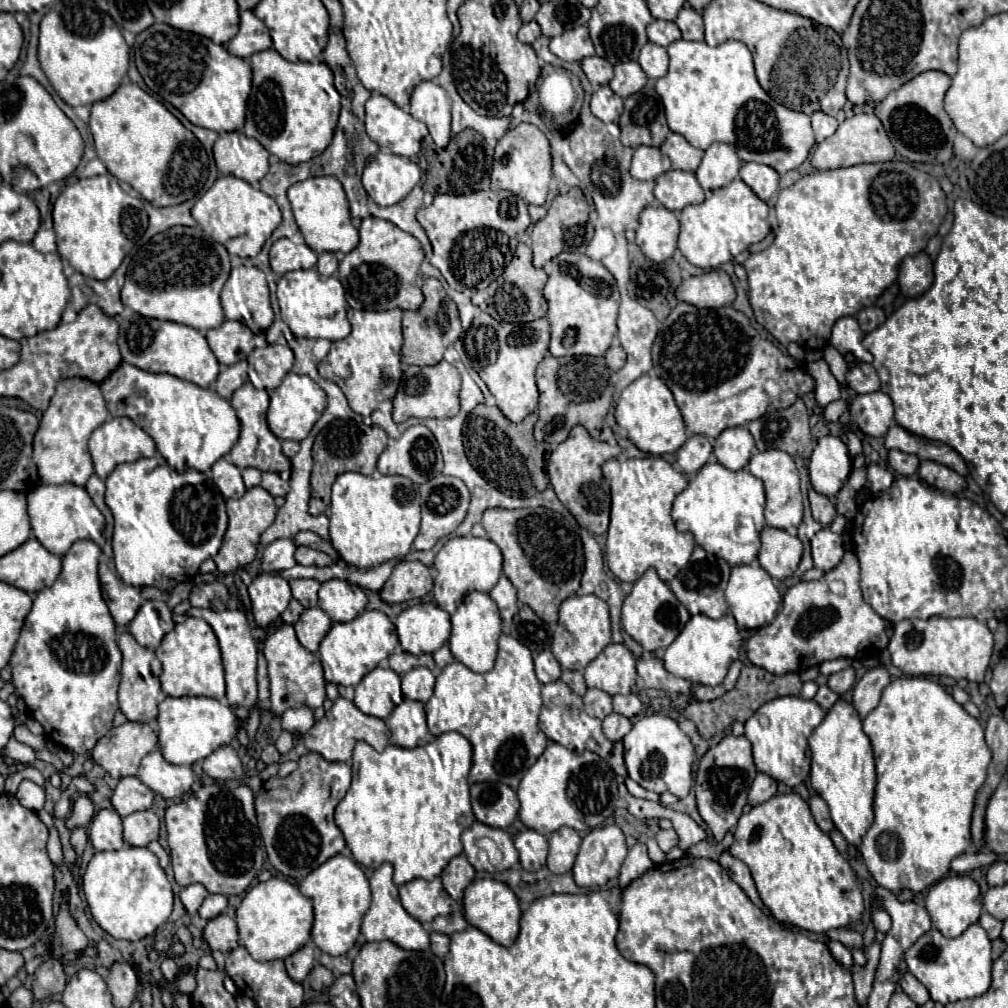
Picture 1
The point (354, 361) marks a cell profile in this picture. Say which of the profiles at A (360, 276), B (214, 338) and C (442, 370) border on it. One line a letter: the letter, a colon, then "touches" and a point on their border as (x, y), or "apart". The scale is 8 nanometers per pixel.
A: touches (375, 310)
B: apart
C: touches (400, 382)

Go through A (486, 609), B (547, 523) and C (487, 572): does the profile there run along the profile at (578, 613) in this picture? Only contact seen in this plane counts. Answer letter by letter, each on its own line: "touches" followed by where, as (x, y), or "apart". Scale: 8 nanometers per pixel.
A: apart
B: touches (560, 605)
C: apart

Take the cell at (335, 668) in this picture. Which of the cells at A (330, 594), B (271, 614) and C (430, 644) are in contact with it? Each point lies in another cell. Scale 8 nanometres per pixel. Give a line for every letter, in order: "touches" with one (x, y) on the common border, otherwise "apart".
A: touches (349, 620)
B: apart
C: touches (396, 634)

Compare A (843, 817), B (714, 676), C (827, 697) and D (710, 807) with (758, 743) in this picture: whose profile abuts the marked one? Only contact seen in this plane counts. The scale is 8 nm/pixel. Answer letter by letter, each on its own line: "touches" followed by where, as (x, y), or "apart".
A: touches (818, 725)
B: apart
C: touches (819, 704)
D: touches (751, 752)

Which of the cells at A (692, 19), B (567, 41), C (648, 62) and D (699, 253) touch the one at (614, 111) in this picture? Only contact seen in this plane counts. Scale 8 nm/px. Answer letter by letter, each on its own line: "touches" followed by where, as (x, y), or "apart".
A: apart
B: apart
C: apart
D: apart

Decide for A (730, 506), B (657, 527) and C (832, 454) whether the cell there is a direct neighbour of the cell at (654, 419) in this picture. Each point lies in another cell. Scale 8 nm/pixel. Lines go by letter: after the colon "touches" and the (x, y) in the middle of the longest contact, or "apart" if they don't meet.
A: apart
B: touches (659, 456)
C: apart

